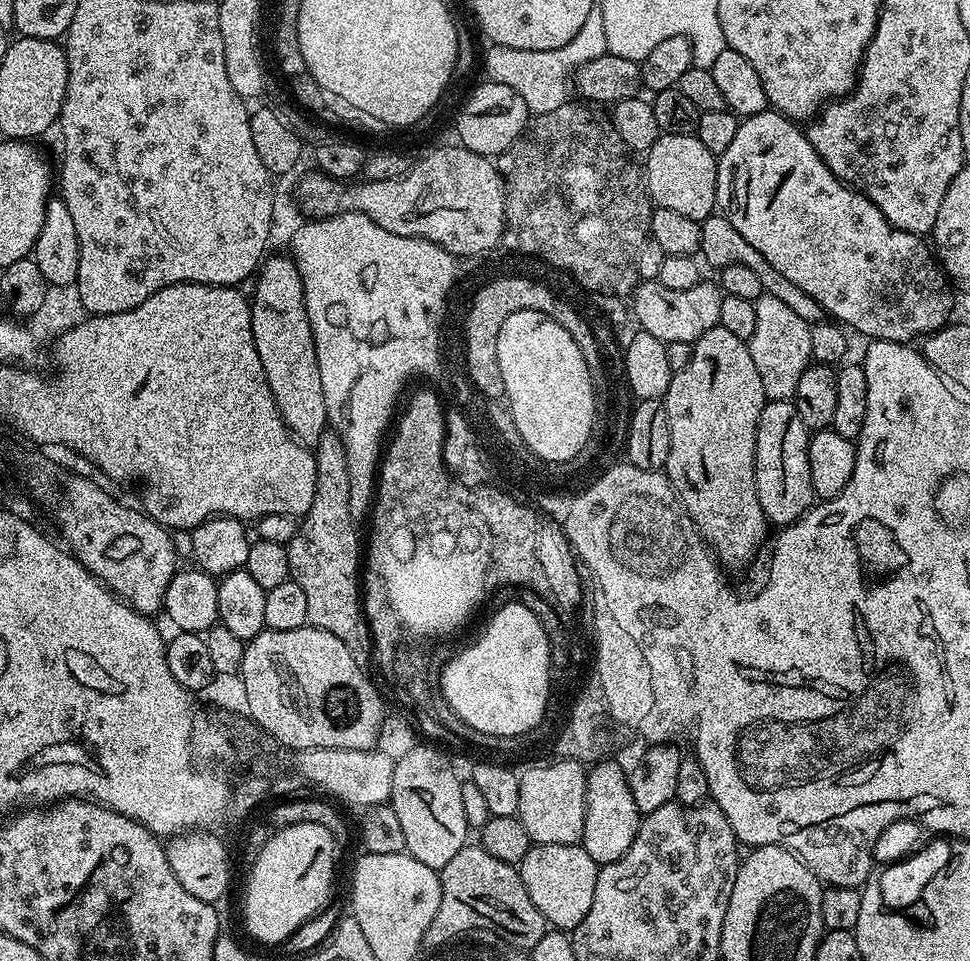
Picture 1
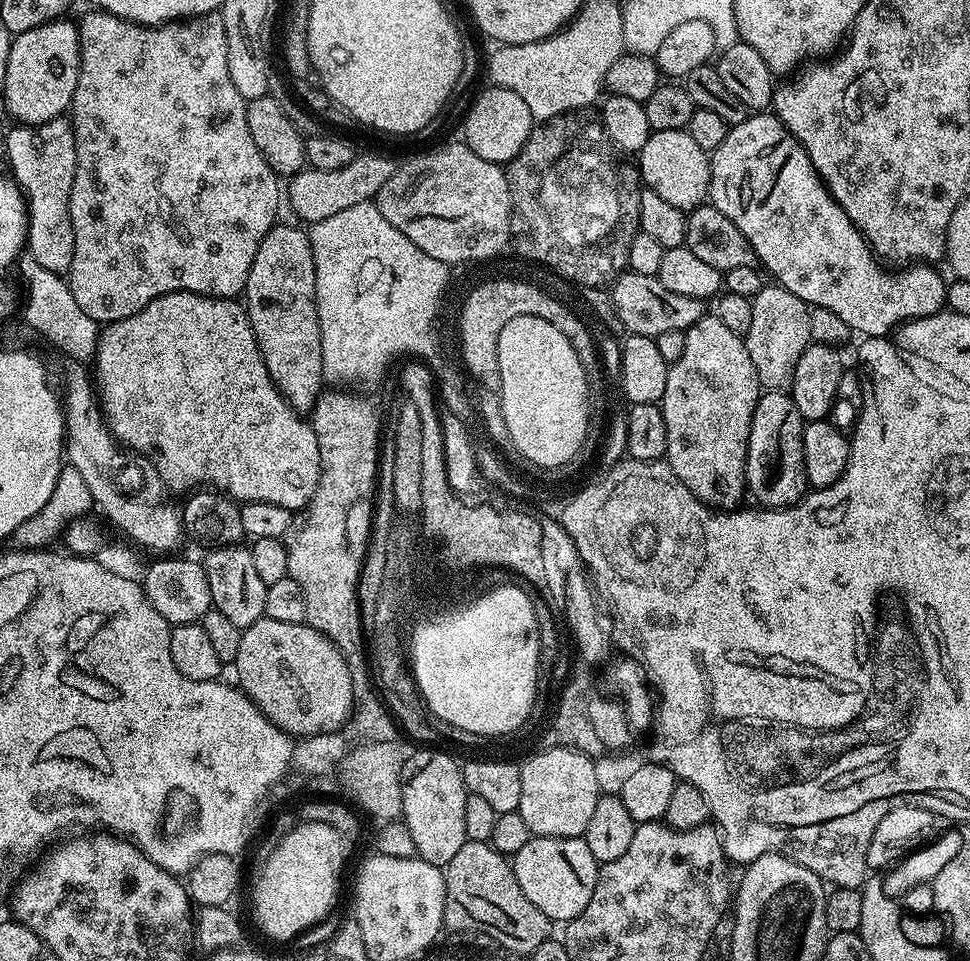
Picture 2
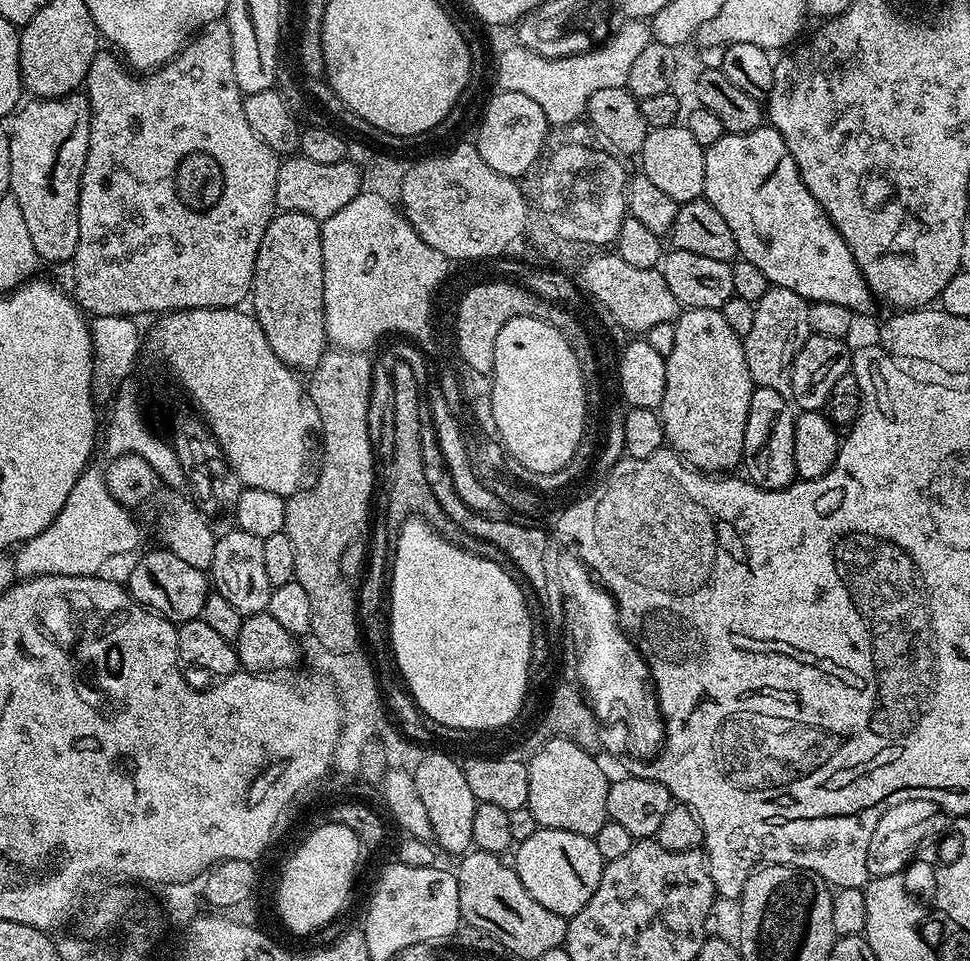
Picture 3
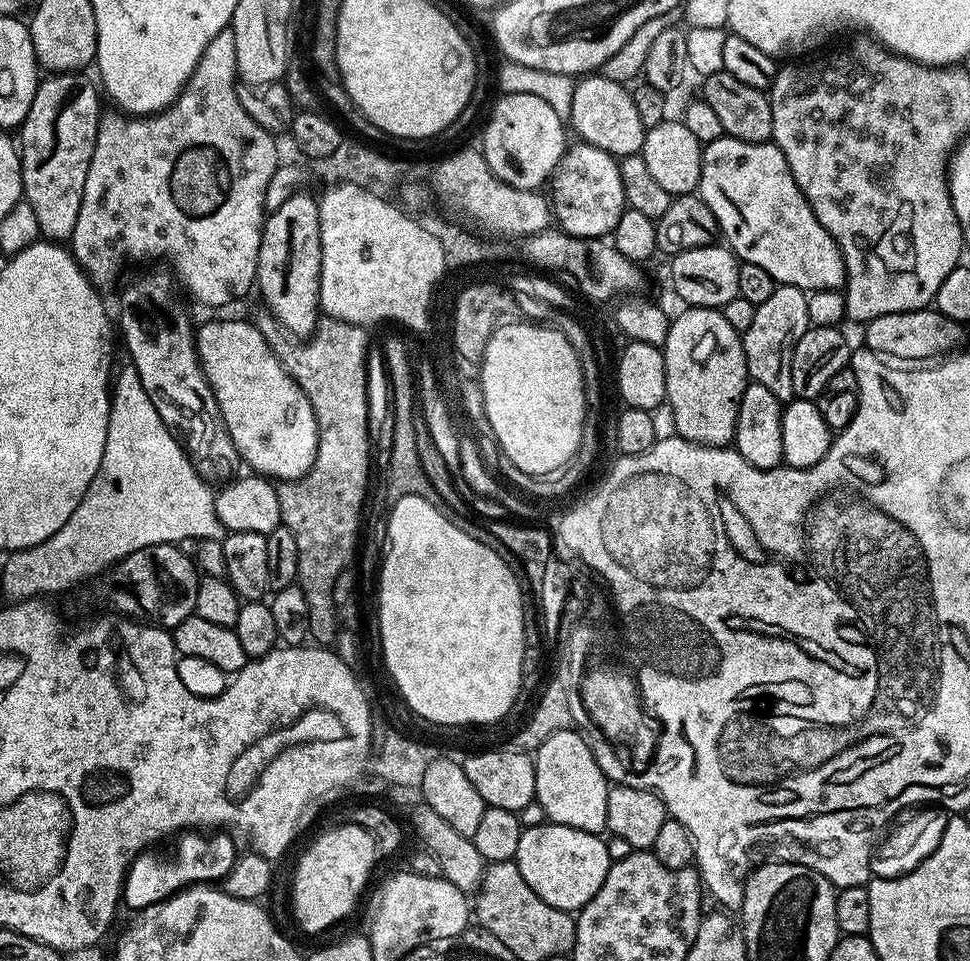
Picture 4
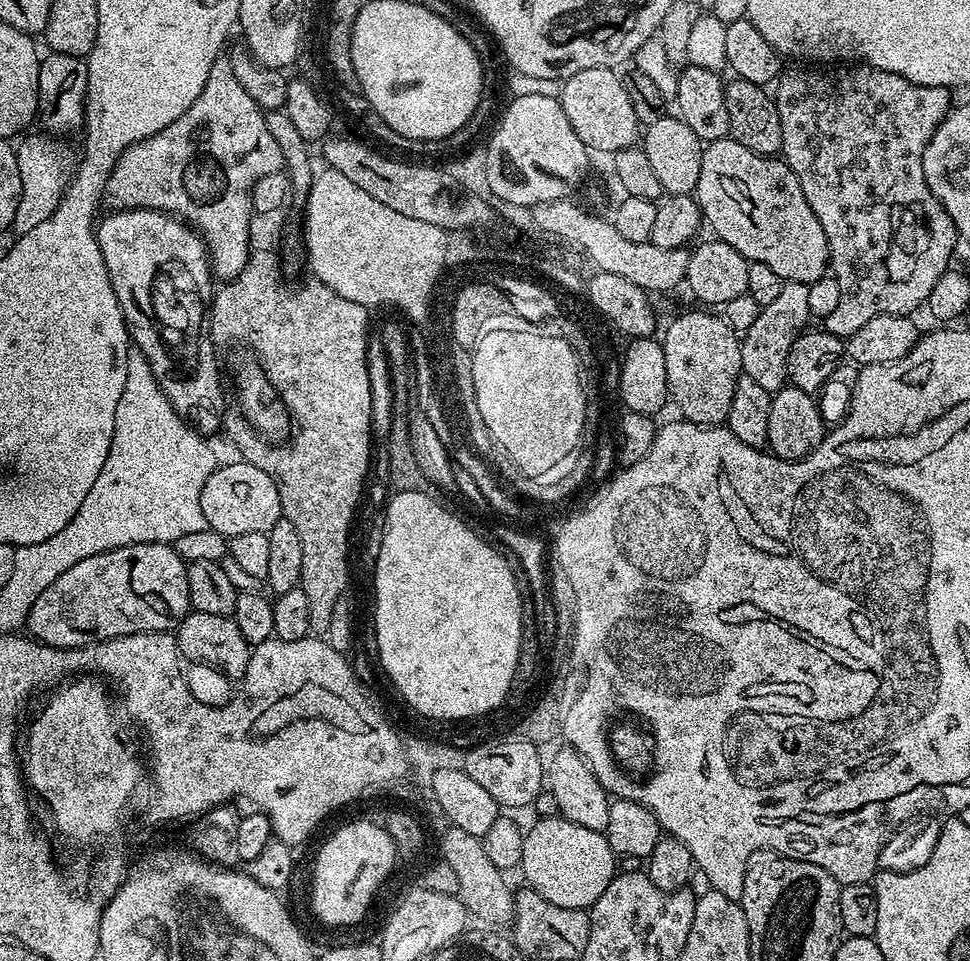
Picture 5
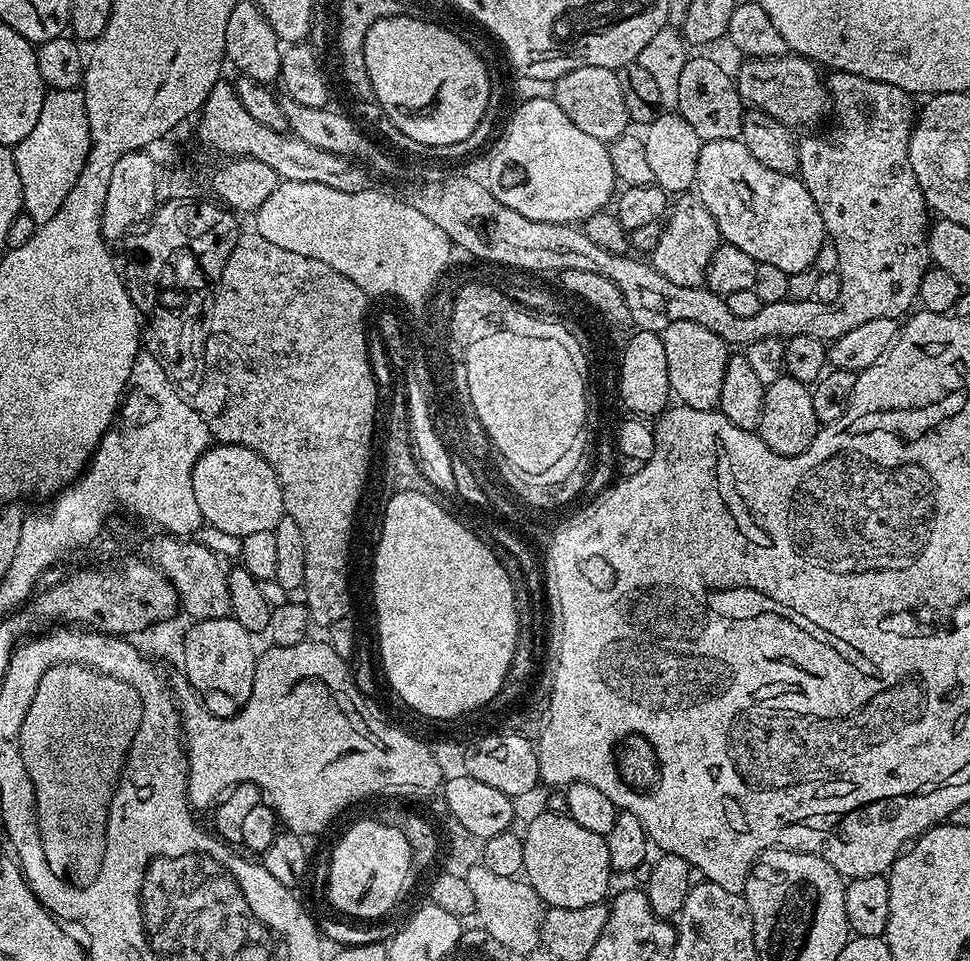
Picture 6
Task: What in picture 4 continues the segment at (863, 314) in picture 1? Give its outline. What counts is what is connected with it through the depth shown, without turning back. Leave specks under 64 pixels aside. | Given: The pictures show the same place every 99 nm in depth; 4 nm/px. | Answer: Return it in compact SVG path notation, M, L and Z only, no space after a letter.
M725 135L703 145L703 149L698 195L706 202L706 206L710 206L710 214L714 214L718 222L723 243L735 252L737 260L762 266L766 274L775 278L777 285L789 284L801 288L806 294L818 290L843 289L846 279L844 255L822 222L818 222L802 190L798 190L798 182L794 182L794 174L790 174L790 166L786 166L782 150L778 150L778 146L771 142L751 144Z

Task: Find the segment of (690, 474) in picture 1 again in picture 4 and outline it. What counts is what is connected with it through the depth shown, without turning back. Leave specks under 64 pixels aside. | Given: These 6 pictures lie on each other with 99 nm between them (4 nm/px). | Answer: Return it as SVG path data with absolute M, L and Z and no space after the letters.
M688 306L683 310L685 312L671 317L666 342L662 345L666 366L666 408L672 411L675 435L695 444L723 448L736 439L738 406L742 402L746 386L750 383L744 341L741 333L736 332L730 322L726 322L721 309Z

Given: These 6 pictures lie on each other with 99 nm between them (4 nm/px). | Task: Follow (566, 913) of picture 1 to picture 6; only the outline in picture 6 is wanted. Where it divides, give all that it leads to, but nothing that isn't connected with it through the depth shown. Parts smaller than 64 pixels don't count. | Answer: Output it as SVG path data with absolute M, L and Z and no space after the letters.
M545 810L540 814L522 832L523 875L528 885L548 908L577 908L601 903L609 895L608 879L614 876L604 837L594 834L594 830L586 830L586 826L578 826L568 815Z

